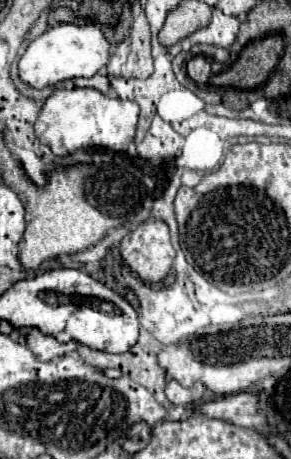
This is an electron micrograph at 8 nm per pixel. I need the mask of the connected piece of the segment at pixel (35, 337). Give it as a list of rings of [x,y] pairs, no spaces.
[[[31,328],[31,332],[27,334],[27,346],[31,348],[31,352],[35,352],[35,356],[39,360],[51,360],[57,356],[63,356],[69,350],[75,350],[79,344],[77,342],[59,342],[53,336],[47,336],[43,332],[39,332],[37,328]]]

